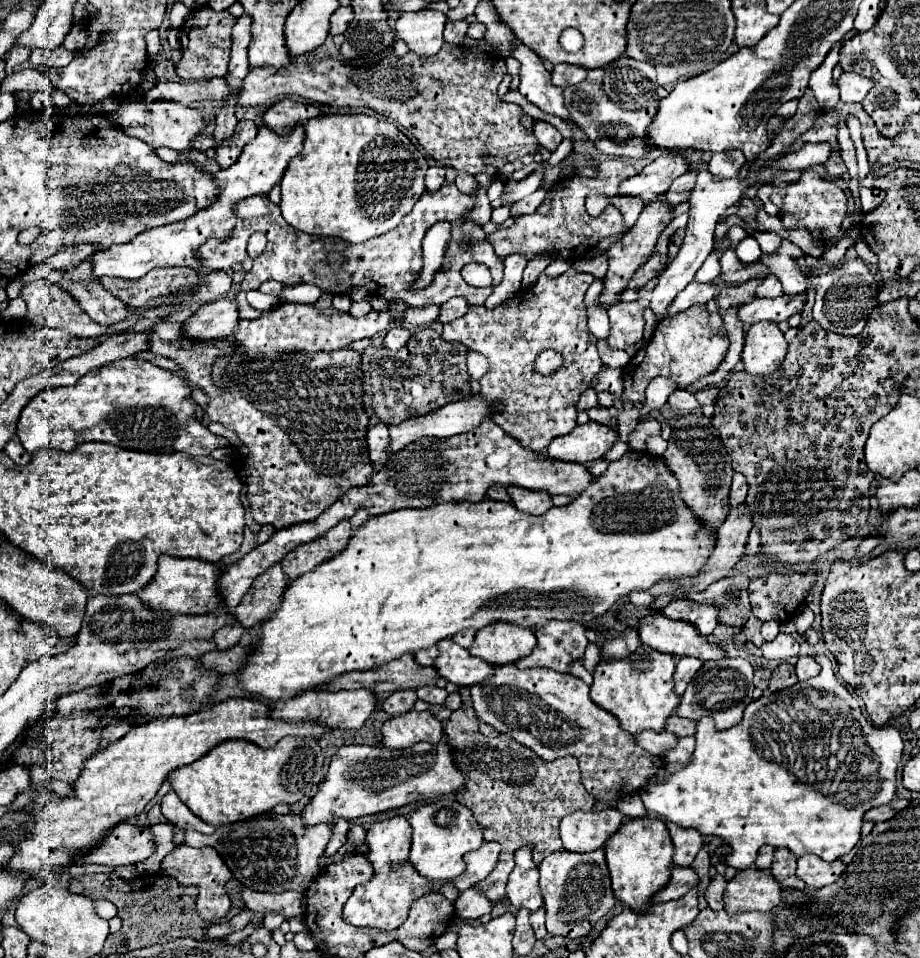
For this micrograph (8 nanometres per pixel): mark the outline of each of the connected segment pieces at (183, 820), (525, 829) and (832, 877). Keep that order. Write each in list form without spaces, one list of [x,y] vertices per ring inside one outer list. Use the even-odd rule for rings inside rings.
[[[170,791],[170,793],[166,793],[166,795],[162,797],[160,807],[162,807],[164,817],[166,817],[170,823],[174,823],[174,825],[178,825],[180,829],[184,829],[184,831],[194,829],[194,831],[200,831],[200,833],[206,833],[206,835],[210,835],[210,833],[216,831],[216,827],[212,827],[212,825],[208,825],[206,821],[202,821],[200,817],[196,817],[196,815],[180,801],[180,797],[176,797],[174,791]]]
[[[460,687],[460,695],[462,707],[450,715],[444,727],[444,735],[454,749],[454,759],[458,757],[456,765],[468,773],[466,785],[456,791],[456,801],[466,805],[474,813],[476,821],[484,829],[486,841],[498,841],[502,845],[496,869],[484,881],[474,885],[490,901],[496,901],[506,895],[506,879],[512,871],[514,851],[522,845],[532,845],[534,863],[540,863],[552,851],[560,851],[560,819],[576,809],[590,811],[596,801],[580,783],[580,769],[576,757],[568,755],[562,759],[544,761],[532,749],[518,745],[518,741],[512,741],[512,737],[484,737],[478,731],[480,719],[476,717],[472,707],[470,687]]]
[[[802,855],[798,857],[796,877],[800,877],[808,889],[820,889],[824,885],[834,883],[844,869],[846,865],[840,859],[828,863],[816,855]]]

